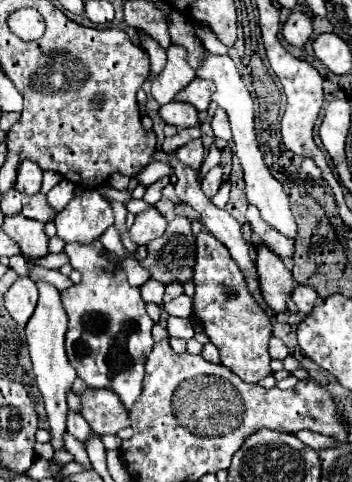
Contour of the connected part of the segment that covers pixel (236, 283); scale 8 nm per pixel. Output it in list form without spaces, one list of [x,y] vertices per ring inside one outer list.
[[[208,231],[198,233],[196,267],[194,267],[194,287],[196,317],[204,323],[204,333],[218,347],[222,365],[234,371],[246,383],[258,383],[262,377],[270,375],[270,355],[268,341],[272,337],[272,325],[268,315],[250,295],[240,269],[232,263],[228,249]]]

